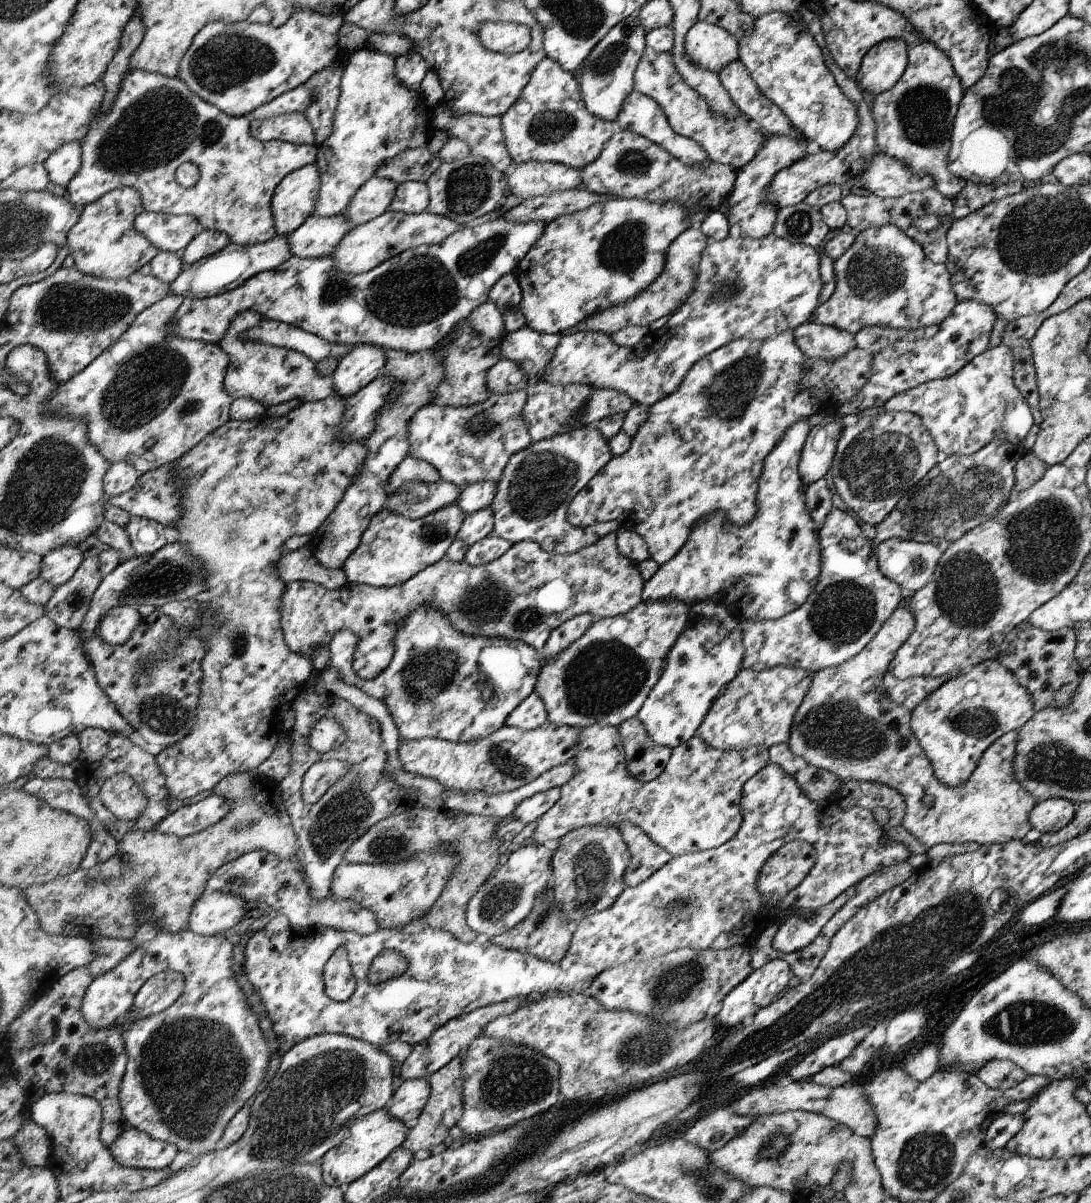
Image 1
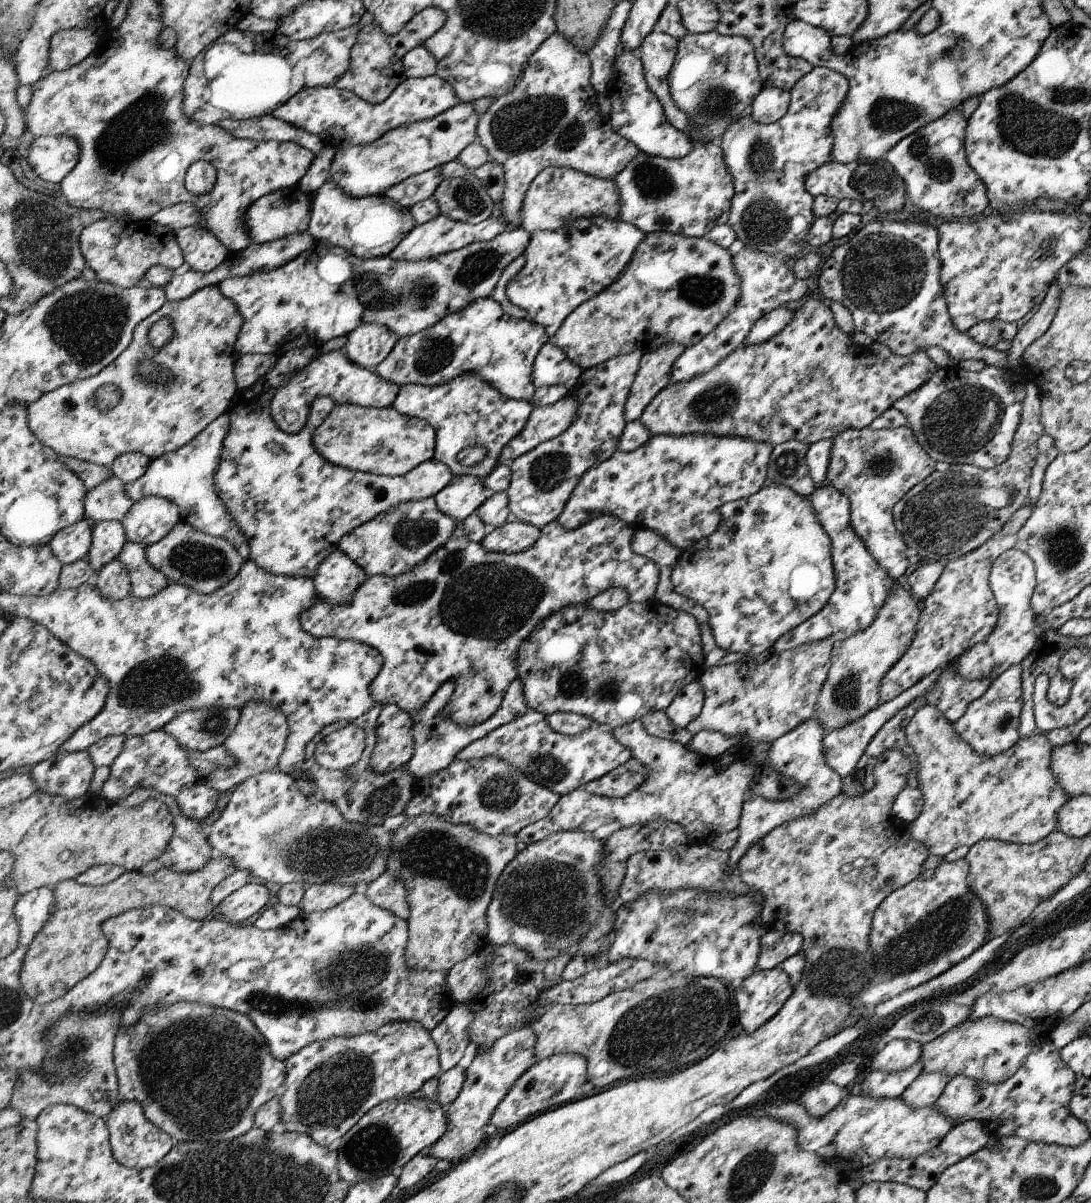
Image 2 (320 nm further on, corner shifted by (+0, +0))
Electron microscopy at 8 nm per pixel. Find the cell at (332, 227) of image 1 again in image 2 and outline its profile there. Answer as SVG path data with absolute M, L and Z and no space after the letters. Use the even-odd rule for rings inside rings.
M333 181L324 182L313 194L307 232L315 241L324 241L332 246L344 248L346 254L351 253L358 258L388 256L416 226L409 208L400 206L388 196L352 198L350 194L346 194L346 190L342 190L342 187Z

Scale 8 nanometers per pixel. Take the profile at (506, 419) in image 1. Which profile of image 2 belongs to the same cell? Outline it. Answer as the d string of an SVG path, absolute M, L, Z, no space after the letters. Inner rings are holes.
M466 372L442 386L403 385L393 408L405 416L425 419L430 426L434 426L437 434L434 459L445 463L453 476L471 475L486 479L500 463L502 450L525 429L534 406L526 400L506 398L478 374ZM468 446L482 446L486 450L486 456L480 464L458 464L458 454Z

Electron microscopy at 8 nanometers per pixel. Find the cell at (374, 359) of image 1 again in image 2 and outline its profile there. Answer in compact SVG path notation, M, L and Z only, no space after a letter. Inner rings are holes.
M363 323L348 335L344 350L352 362L362 368L374 370L388 357L398 340L399 337L382 324Z

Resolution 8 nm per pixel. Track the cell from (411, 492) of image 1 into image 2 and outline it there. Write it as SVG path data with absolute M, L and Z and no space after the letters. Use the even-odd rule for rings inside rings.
M471 475L453 476L450 485L433 497L436 508L457 521L464 521L488 498L483 480Z

